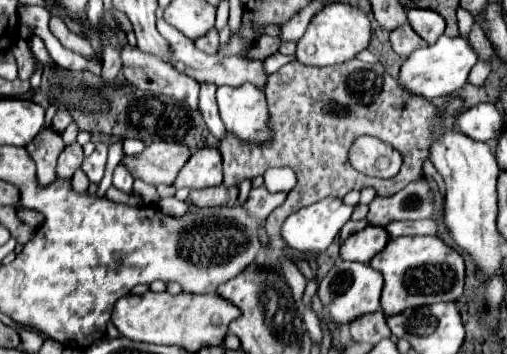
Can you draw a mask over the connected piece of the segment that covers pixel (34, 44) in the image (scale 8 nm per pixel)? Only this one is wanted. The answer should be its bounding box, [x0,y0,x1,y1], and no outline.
[29,38,56,66]

